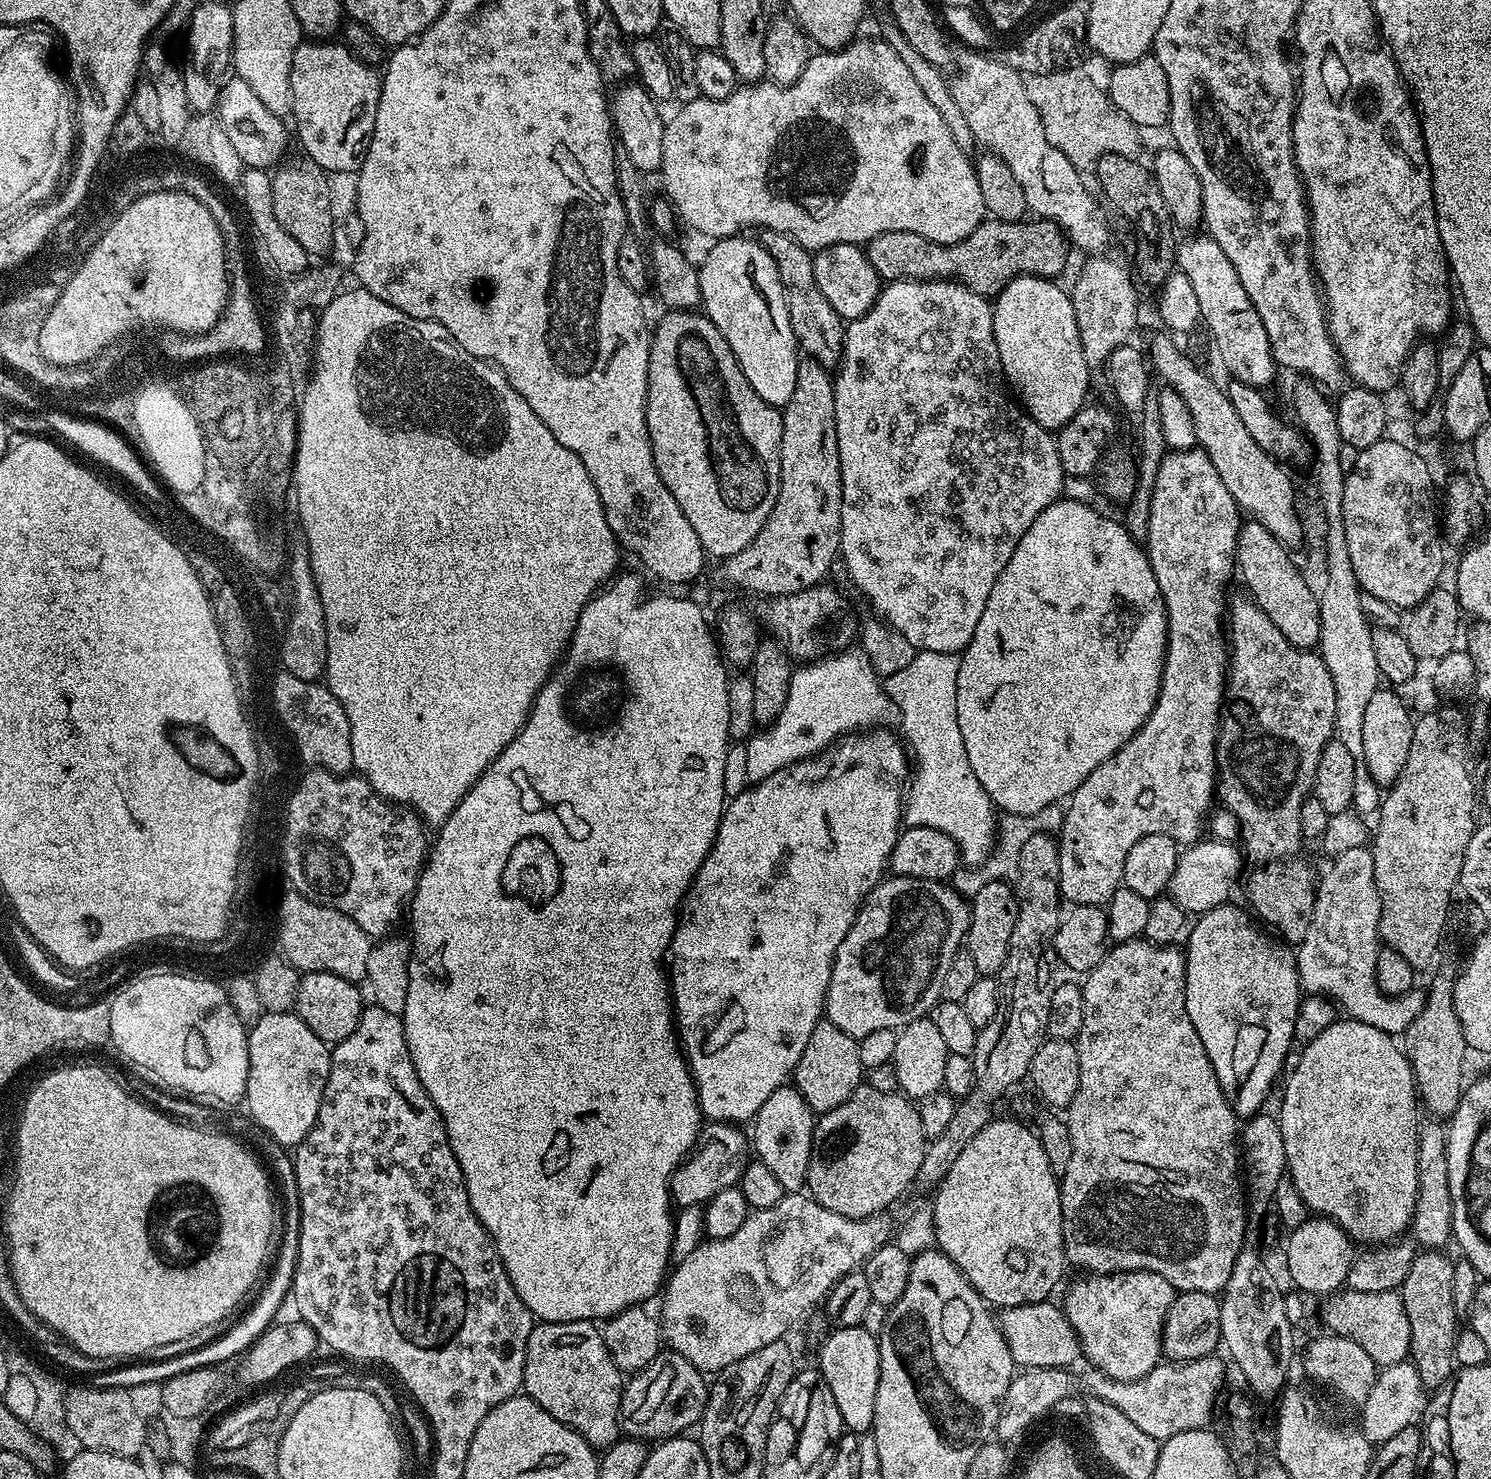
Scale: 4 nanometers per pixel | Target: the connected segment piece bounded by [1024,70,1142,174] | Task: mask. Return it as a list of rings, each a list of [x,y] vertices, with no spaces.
[[[1076,70],[1047,72],[1025,79],[1026,94],[1040,108],[1048,141],[1066,154],[1081,174],[1091,173],[1104,154],[1139,157],[1141,129],[1122,110],[1112,107],[1112,100],[1101,85],[1099,88],[1090,77],[1072,71]]]

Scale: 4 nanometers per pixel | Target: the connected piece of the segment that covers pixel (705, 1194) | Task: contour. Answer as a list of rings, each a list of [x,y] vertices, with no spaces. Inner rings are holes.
[[[708,1122],[701,1127],[696,1147],[670,1177],[670,1195],[680,1208],[707,1205],[718,1190],[739,1185],[744,1167],[750,1162],[750,1140],[736,1128],[732,1122]]]

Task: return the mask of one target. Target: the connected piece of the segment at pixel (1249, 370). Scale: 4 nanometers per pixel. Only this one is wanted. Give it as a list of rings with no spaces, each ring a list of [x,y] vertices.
[[[1192,234],[1189,240],[1181,239],[1176,250],[1176,266],[1179,272],[1190,278],[1194,286],[1194,295],[1198,298],[1198,310],[1203,327],[1212,331],[1212,340],[1216,343],[1216,352],[1224,363],[1231,379],[1246,382],[1252,388],[1267,389],[1267,384],[1278,373],[1278,365],[1270,350],[1270,338],[1266,338],[1266,326],[1250,302],[1242,281],[1238,279],[1238,270],[1230,263],[1230,258],[1222,254],[1222,246],[1214,242],[1207,234]]]

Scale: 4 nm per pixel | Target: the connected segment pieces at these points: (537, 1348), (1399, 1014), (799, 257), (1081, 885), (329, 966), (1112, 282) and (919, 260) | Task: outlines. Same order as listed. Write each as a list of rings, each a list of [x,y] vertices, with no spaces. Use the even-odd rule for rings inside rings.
[[[593,1321],[533,1323],[532,1333],[526,1342],[523,1395],[538,1402],[546,1414],[554,1414],[558,1422],[582,1434],[582,1438],[586,1438],[593,1449],[603,1450],[621,1439],[620,1396],[624,1392],[625,1383],[620,1367],[614,1362],[610,1350],[606,1350],[603,1331]]]
[[[1365,846],[1343,851],[1334,857],[1331,864],[1332,869],[1318,880],[1310,930],[1306,930],[1306,938],[1295,949],[1300,987],[1305,993],[1331,1000],[1345,1017],[1366,1022],[1366,1026],[1374,1026],[1393,1038],[1399,1037],[1410,1026],[1410,1022],[1414,1022],[1414,1018],[1422,1014],[1425,993],[1413,990],[1401,996],[1386,996],[1381,993],[1376,981],[1376,958],[1372,939],[1375,941],[1380,935],[1380,895],[1376,882],[1372,879],[1372,849]]]
[[[764,230],[759,233],[758,239],[760,245],[770,254],[770,258],[774,258],[774,266],[778,266],[778,278],[784,287],[784,297],[788,303],[790,322],[799,351],[805,357],[812,357],[823,364],[825,368],[835,369],[839,365],[840,355],[844,353],[846,324],[840,319],[834,306],[826,302],[822,290],[818,290],[818,282],[814,282],[813,253],[798,242],[794,242],[790,234]]]
[[[1197,446],[1195,448],[1187,448],[1181,452],[1175,450],[1169,451],[1167,453],[1169,456],[1159,457],[1158,460],[1158,474],[1154,478],[1154,490],[1152,491],[1152,497],[1150,498],[1150,530],[1148,531],[1148,539],[1146,541],[1146,551],[1148,554],[1148,561],[1150,566],[1154,570],[1154,578],[1158,578],[1158,590],[1164,595],[1164,609],[1166,610],[1166,622],[1168,623],[1168,645],[1164,651],[1164,673],[1162,674],[1162,682],[1160,683],[1160,693],[1156,699],[1156,705],[1154,710],[1146,718],[1146,722],[1142,727],[1140,727],[1137,732],[1134,733],[1130,739],[1125,742],[1122,747],[1116,751],[1113,756],[1106,758],[1106,762],[1102,762],[1102,766],[1098,766],[1091,772],[1088,777],[1082,781],[1078,787],[1076,787],[1075,792],[1072,793],[1070,799],[1066,804],[1066,811],[1064,814],[1064,824],[1061,826],[1058,833],[1058,843],[1060,845],[1060,895],[1069,905],[1079,905],[1079,904],[1094,904],[1094,905],[1107,905],[1108,899],[1115,894],[1117,888],[1121,887],[1122,878],[1123,878],[1123,868],[1126,866],[1127,854],[1130,853],[1130,850],[1133,849],[1136,842],[1141,841],[1142,838],[1145,838],[1150,834],[1166,834],[1170,838],[1176,840],[1176,843],[1180,846],[1187,846],[1189,844],[1195,844],[1197,840],[1201,839],[1206,832],[1206,821],[1209,819],[1210,813],[1214,808],[1214,797],[1218,792],[1218,785],[1216,782],[1216,733],[1220,731],[1220,718],[1222,715],[1222,709],[1226,704],[1226,677],[1228,675],[1228,666],[1230,663],[1230,645],[1226,639],[1226,600],[1224,604],[1224,591],[1228,588],[1228,583],[1231,582],[1232,576],[1234,580],[1234,569],[1237,567],[1236,563],[1236,539],[1240,533],[1240,525],[1242,523],[1242,513],[1240,510],[1239,504],[1236,503],[1234,497],[1230,494],[1230,490],[1226,490],[1226,485],[1222,483],[1222,477],[1218,474],[1218,470],[1214,470],[1214,462],[1210,462],[1207,452],[1203,448]]]
[[[288,890],[281,898],[278,937],[284,941],[286,955],[291,957],[288,963],[301,973],[338,974],[338,978],[353,982],[363,981],[366,977],[366,962],[370,959],[373,941],[362,930],[362,926],[358,926],[354,918],[346,918],[346,914],[330,906],[322,906],[301,892]]]
[[[1096,254],[1084,264],[1076,285],[1070,288],[1072,305],[1078,318],[1078,334],[1082,338],[1082,350],[1086,354],[1089,369],[1107,365],[1110,354],[1118,346],[1133,339],[1136,319],[1140,316],[1140,300],[1136,297],[1137,281],[1124,264],[1111,260],[1108,254]],[[1133,280],[1133,281],[1132,281]]]
[[[985,218],[957,244],[930,242],[930,238],[910,234],[910,230],[890,230],[878,234],[878,238],[869,240],[866,245],[870,266],[874,266],[881,281],[958,280],[985,298],[999,296],[1004,287],[1019,276],[1059,277],[1059,272],[1068,264],[1068,248],[1070,241],[1060,225],[1039,218],[1023,222]]]

